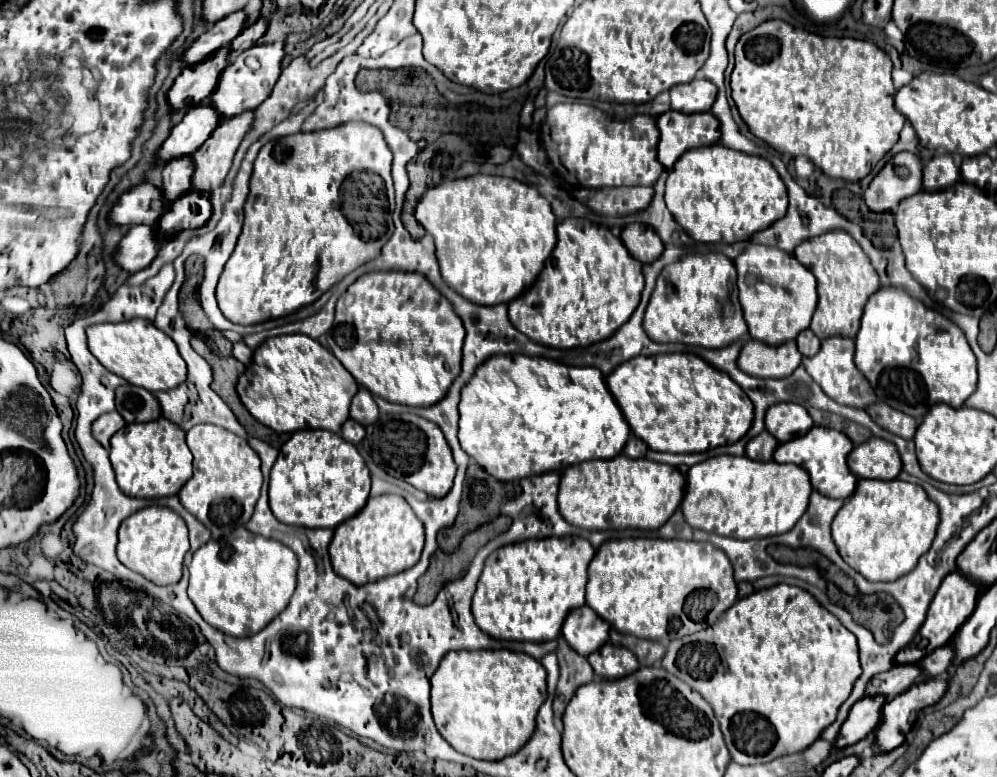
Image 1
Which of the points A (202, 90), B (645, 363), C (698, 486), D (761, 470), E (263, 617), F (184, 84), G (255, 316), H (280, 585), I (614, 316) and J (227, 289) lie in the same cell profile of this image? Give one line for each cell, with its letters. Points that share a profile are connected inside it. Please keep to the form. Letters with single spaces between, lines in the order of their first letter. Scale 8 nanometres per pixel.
A F
B
C D
E H
G J
I

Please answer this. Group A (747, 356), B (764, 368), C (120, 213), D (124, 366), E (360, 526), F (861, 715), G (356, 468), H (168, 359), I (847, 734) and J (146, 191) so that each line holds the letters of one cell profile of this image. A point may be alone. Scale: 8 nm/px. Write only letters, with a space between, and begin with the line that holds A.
A B
C J
D H
E
F I
G

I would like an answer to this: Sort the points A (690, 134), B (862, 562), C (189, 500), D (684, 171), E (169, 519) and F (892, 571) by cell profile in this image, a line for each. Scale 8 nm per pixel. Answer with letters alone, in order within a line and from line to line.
A
B F
C
D
E

